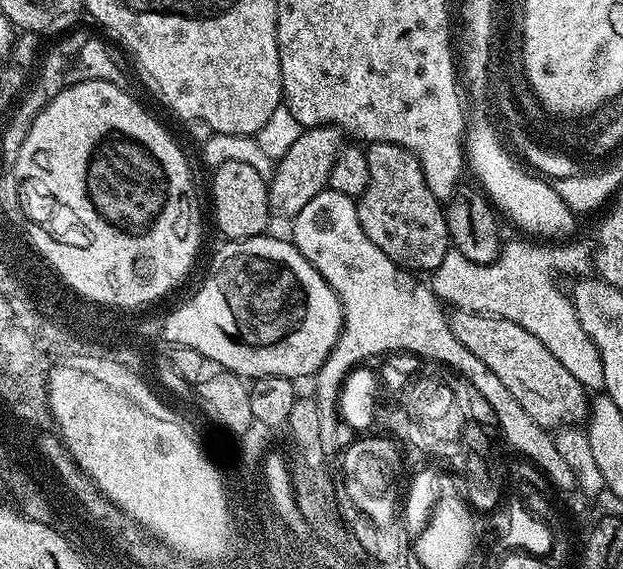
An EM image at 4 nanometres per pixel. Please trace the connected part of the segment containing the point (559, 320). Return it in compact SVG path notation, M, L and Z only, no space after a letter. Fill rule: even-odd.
M528 238L520 239L524 240L505 239L500 257L493 264L470 262L466 254L455 250L448 251L446 258L442 258L442 262L438 262L438 266L430 273L432 293L445 305L456 304L452 306L460 310L482 312L486 316L501 316L522 326L522 330L530 330L530 334L534 334L534 338L538 338L538 342L542 342L542 346L546 346L546 350L550 350L550 354L554 354L554 358L558 358L558 362L562 362L562 366L566 366L566 370L570 370L570 374L574 374L574 378L578 378L578 382L582 382L585 389L603 389L604 375L598 350L592 339L582 330L582 322L578 322L578 314L574 310L569 293L565 289L563 292L552 281L552 271L555 268L560 272L576 272L572 274L587 273L590 268L589 249L587 252L582 245L572 244L573 242L560 242L555 246L549 246L547 243L533 242Z

